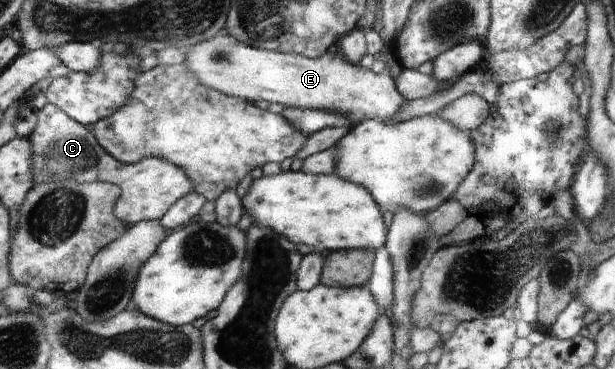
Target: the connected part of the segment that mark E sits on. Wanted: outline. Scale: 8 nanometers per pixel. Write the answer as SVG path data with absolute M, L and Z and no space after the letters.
M218 35L189 47L185 63L202 85L217 93L240 97L253 104L264 99L280 103L284 108L332 111L346 115L353 126L365 119L392 122L406 103L388 71L375 73L360 64L349 63L341 54L326 52L317 58L308 58L300 54L260 51L234 37Z

